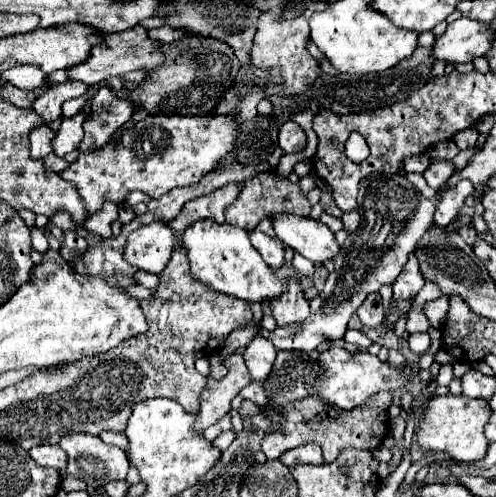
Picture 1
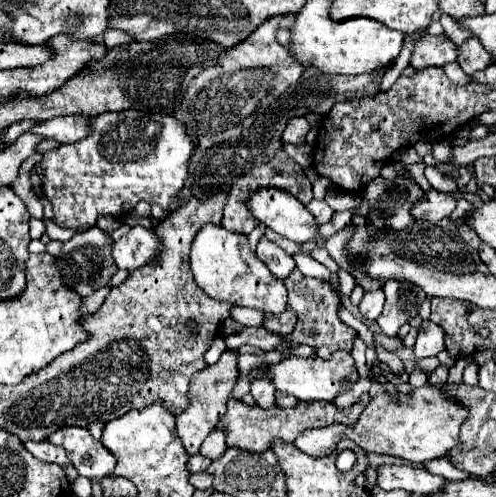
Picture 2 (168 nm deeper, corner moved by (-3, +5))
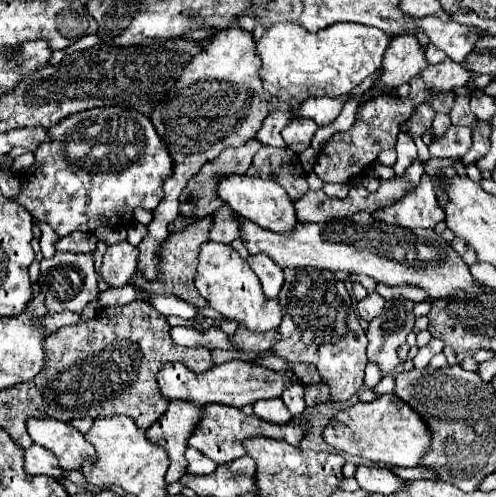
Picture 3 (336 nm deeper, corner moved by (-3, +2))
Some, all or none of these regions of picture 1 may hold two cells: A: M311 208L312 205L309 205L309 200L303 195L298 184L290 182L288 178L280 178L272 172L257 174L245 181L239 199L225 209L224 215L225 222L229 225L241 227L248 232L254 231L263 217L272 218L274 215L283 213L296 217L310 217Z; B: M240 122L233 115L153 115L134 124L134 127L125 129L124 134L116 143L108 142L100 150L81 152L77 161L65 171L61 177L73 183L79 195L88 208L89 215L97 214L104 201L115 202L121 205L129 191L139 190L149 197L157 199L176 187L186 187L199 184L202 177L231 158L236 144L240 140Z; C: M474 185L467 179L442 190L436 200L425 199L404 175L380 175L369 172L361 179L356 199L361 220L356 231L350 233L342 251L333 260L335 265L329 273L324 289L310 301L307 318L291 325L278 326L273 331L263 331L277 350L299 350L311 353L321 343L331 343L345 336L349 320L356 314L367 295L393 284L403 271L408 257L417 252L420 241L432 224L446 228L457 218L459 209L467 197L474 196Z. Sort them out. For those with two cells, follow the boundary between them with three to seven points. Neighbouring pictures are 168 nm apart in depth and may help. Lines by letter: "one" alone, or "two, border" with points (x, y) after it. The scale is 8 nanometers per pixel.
A: one
B: one
C: two, border (440, 194), (433, 211), (434, 222)

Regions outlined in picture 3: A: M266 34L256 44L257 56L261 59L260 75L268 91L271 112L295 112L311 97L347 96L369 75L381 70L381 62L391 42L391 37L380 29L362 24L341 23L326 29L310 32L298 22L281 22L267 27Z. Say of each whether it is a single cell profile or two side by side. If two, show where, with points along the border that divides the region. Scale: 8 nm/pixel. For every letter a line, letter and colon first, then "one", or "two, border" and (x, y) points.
A: one

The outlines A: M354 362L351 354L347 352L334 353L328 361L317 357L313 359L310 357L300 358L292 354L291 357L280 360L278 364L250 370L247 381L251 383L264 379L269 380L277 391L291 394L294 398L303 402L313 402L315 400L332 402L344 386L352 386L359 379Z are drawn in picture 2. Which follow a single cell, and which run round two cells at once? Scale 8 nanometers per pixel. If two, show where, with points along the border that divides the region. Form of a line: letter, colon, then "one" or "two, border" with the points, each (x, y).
A: one

